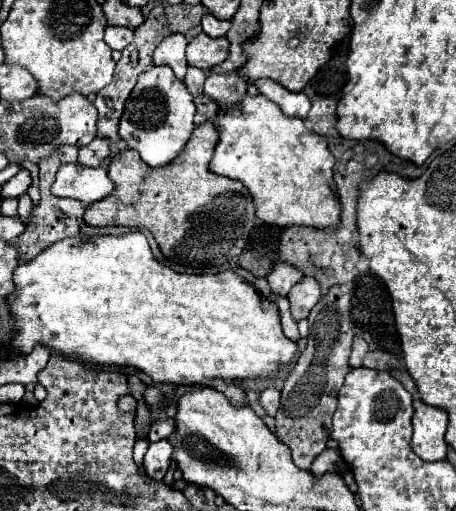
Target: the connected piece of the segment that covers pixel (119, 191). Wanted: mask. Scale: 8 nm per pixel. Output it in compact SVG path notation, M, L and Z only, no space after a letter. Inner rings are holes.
M203 121L191 133L185 149L169 165L149 167L141 161L135 149L123 149L113 155L109 161L107 173L115 183L115 189L103 201L95 201L85 207L83 219L87 225L125 225L125 227L145 227L155 237L161 253L169 261L185 263L185 267L221 267L229 261L235 261L247 245L249 233L255 223L255 205L251 193L241 185L241 181L227 179L215 173L209 173L207 163L213 155L213 145L217 143L217 129L211 121Z

